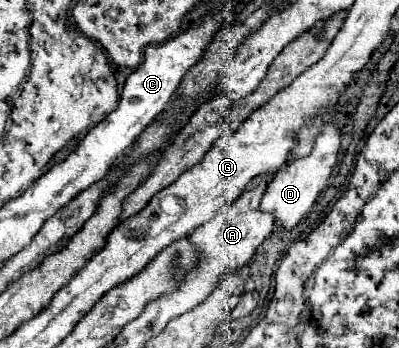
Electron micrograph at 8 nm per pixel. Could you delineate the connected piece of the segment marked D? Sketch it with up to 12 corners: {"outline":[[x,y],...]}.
{"outline":[[326,123],[310,155],[274,175],[262,211],[292,229],[338,161],[340,129]]}

